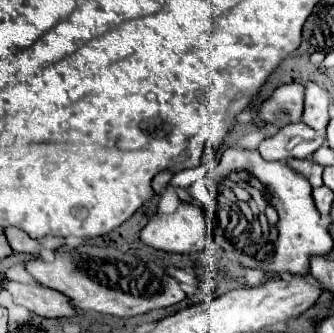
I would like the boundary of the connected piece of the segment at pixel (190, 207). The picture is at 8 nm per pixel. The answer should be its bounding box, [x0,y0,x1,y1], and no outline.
[140,202,208,252]

